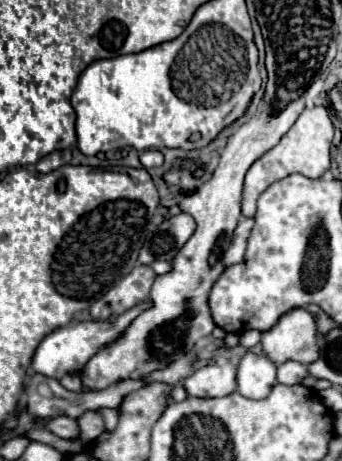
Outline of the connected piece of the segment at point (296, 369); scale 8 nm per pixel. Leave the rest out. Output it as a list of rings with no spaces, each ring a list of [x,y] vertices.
[[[283,362],[277,366],[277,382],[285,386],[295,386],[301,384],[307,378],[307,366],[299,362]]]

